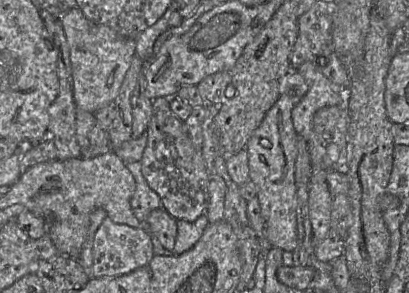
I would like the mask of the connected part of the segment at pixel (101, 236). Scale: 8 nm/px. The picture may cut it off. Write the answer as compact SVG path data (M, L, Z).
M107 216L97 229L92 249L92 277L116 277L146 265L154 256L151 235L147 230L114 223Z

